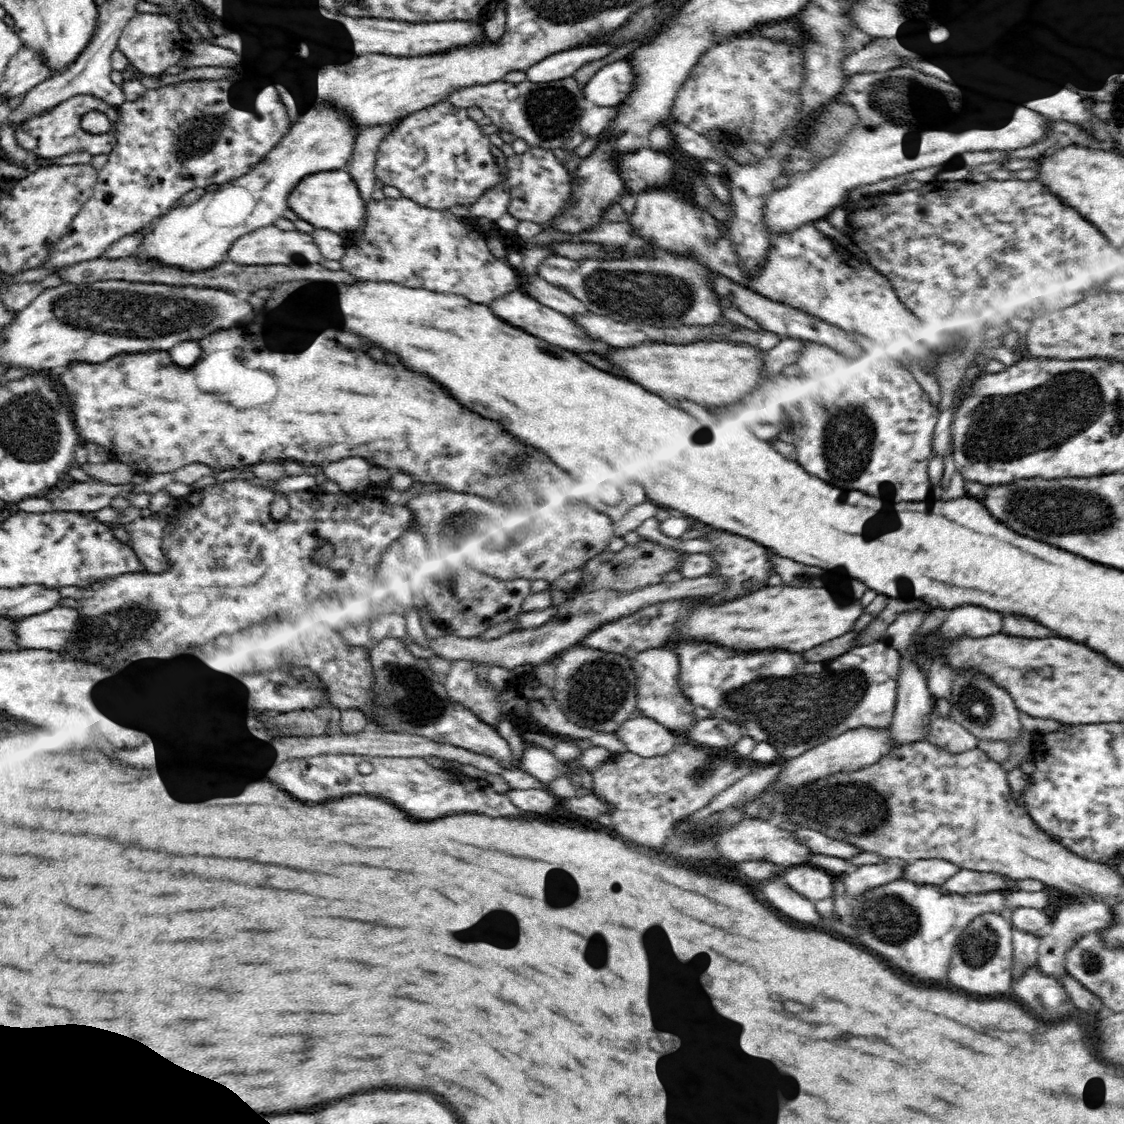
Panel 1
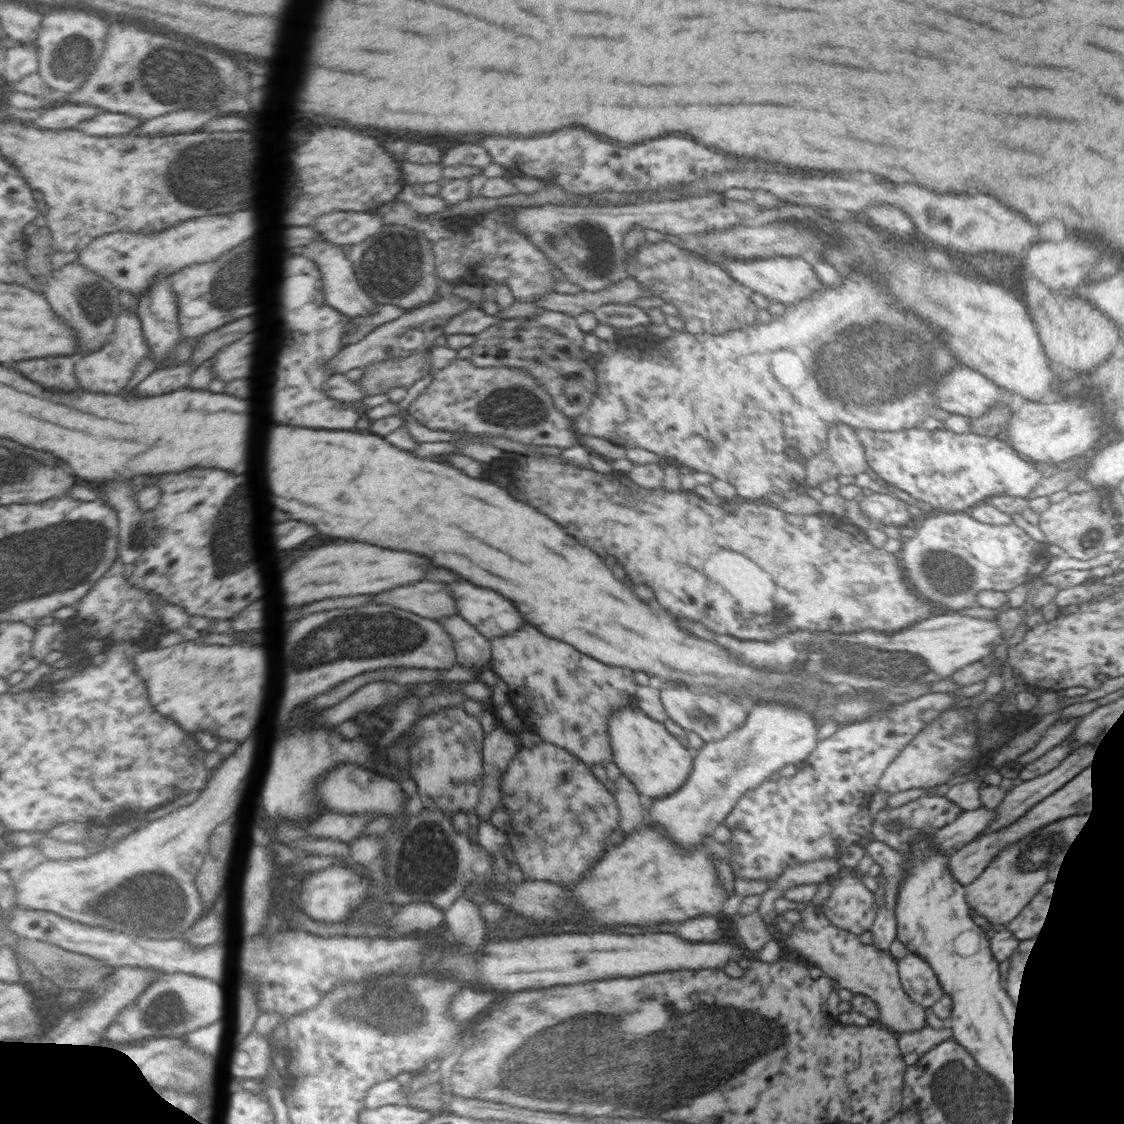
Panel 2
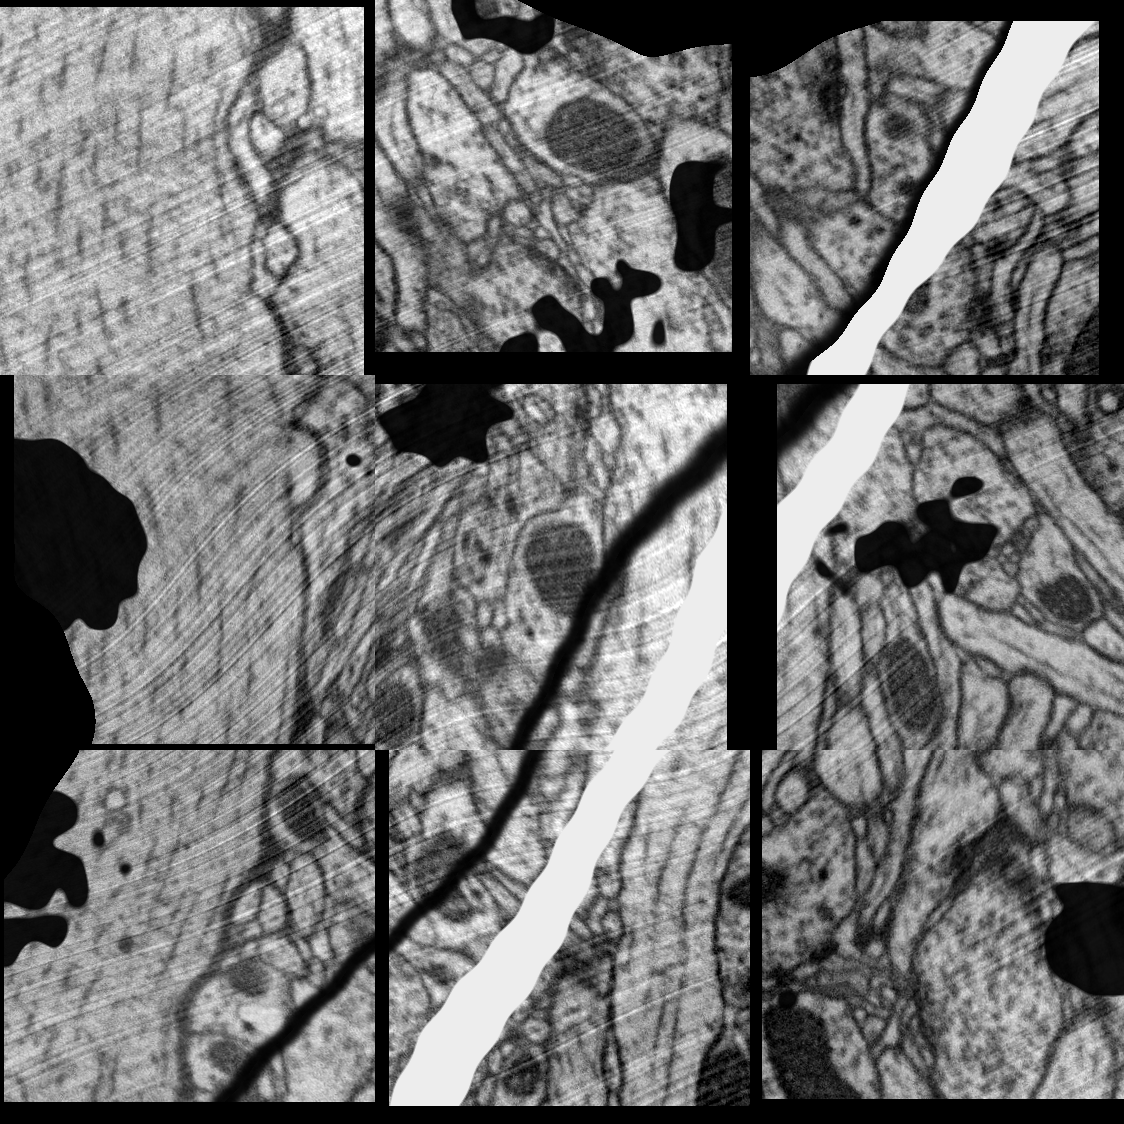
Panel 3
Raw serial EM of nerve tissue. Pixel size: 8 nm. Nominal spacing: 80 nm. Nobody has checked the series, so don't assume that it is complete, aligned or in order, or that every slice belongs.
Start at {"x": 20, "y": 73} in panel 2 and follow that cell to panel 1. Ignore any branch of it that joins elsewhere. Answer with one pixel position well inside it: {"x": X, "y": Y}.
{"x": 1025, "y": 957}

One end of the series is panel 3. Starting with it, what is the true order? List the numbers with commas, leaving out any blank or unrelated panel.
3, 1, 2

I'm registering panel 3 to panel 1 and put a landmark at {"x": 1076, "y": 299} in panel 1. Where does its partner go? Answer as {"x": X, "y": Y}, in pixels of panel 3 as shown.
{"x": 933, "y": 1089}

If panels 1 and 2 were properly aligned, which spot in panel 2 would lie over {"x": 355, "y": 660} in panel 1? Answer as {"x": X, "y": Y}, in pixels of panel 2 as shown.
{"x": 632, "y": 284}

